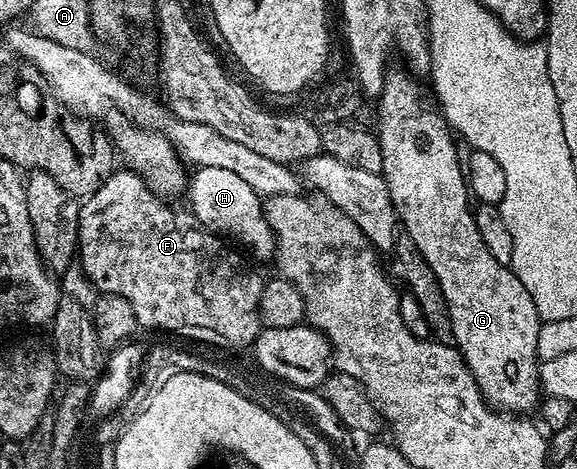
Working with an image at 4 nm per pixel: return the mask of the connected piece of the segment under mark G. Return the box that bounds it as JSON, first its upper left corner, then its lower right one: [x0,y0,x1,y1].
[376,72,540,415]

